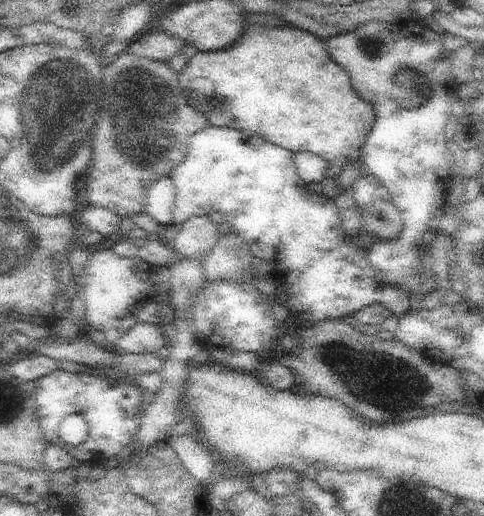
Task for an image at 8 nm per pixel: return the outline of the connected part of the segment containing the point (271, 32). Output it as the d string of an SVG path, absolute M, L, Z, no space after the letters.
M257 24L251 25L248 29L246 28L245 31L242 32L240 39L238 39L236 43L230 45L230 47L213 52L199 51L194 54L190 58L189 63L187 63L183 70L178 74L179 84L188 105L191 105L194 109L203 113L207 117L209 124L257 133L266 141L290 150L292 153L315 153L327 161L327 176L329 178L339 177L341 169L344 169L345 165L354 163L354 161L359 159L362 146L364 145L366 138L370 135L375 122L375 111L372 104L364 101L353 90L350 74L330 57L325 43L321 39L318 39L318 37L314 36L313 33L299 27L289 26L288 24L274 27L260 26Z

